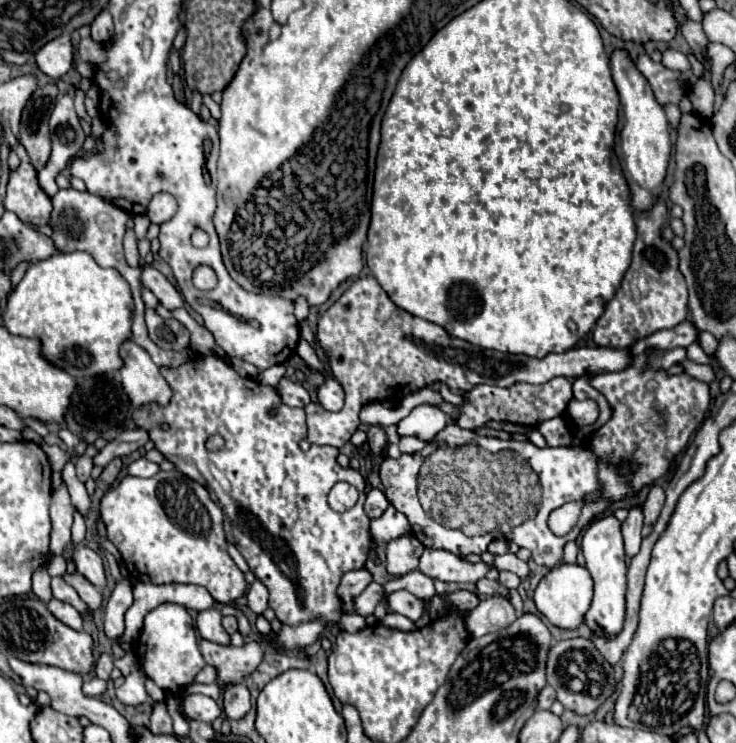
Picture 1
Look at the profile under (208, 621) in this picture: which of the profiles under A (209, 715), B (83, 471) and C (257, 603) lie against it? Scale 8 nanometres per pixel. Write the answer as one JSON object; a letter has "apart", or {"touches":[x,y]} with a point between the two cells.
{"A":"apart","B":"apart","C":"apart"}

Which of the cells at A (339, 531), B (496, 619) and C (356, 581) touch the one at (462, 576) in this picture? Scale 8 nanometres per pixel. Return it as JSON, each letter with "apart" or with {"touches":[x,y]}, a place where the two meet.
{"A":"apart","B":"apart","C":"apart"}

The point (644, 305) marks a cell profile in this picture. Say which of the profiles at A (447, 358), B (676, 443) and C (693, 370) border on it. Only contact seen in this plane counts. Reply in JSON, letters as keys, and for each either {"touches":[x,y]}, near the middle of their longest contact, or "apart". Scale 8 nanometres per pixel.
{"A":{"touches":[613,347]},"B":{"touches":[659,331]},"C":"apart"}

